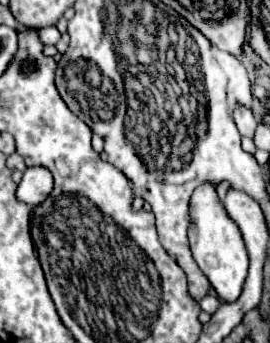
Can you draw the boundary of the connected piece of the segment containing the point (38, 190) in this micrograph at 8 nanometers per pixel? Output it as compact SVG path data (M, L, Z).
M31 167L23 173L21 183L17 185L17 199L27 203L29 207L37 207L43 203L53 189L53 177L43 167Z

